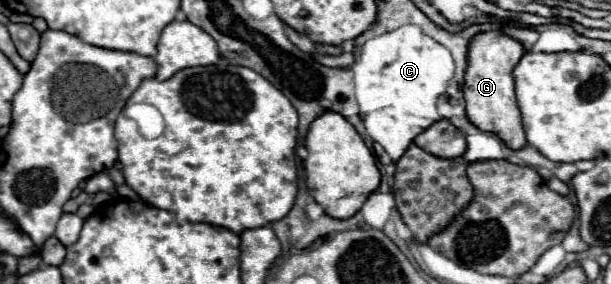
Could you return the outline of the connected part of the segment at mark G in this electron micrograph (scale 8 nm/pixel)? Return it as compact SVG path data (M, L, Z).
M503 31L477 33L469 41L467 51L467 71L463 85L467 101L467 117L481 131L499 135L511 149L521 149L527 145L525 131L521 125L521 113L515 101L515 81L513 81L513 69L523 55L525 55L523 45L517 39L505 35Z

